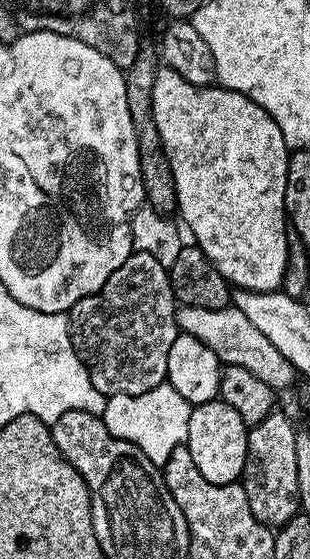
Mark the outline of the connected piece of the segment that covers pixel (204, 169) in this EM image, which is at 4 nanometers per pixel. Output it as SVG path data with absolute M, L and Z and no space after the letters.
M161 67L157 70L151 103L155 115L155 127L159 127L159 139L163 139L165 154L171 163L171 171L175 175L179 217L185 220L186 227L193 232L194 238L192 240L195 245L204 251L207 259L221 272L230 286L251 292L280 290L284 271L288 265L288 241L285 234L287 228L285 192L287 191L287 171L289 170L291 150L285 141L283 131L279 131L275 119L271 119L271 115L267 115L267 111L263 111L263 107L259 107L259 103L255 103L249 93L236 93L230 89L222 89L213 85L192 85L187 83L187 79L180 77L175 70L168 67Z

